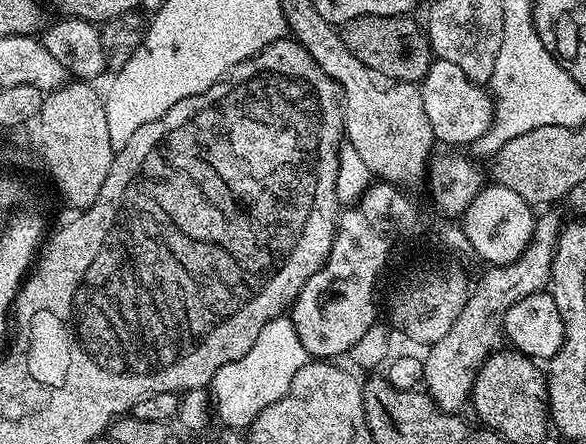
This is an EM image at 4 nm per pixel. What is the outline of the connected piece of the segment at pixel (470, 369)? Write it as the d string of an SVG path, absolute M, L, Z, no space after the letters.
M544 210L536 216L536 225L532 231L526 250L513 264L497 264L485 267L480 281L471 285L468 300L454 326L438 342L434 342L423 353L423 387L437 408L453 414L469 403L472 384L484 361L497 351L499 340L504 331L504 315L514 302L526 298L535 292L545 291L552 278L552 256L556 253L556 240L560 236L562 219L556 210Z

